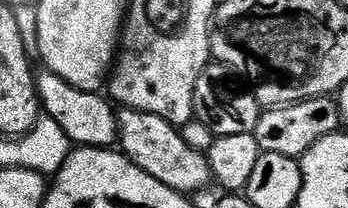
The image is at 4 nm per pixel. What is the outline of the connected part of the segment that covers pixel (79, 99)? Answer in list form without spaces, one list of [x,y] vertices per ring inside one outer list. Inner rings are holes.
[[[41,68],[35,74],[36,96],[43,112],[66,134],[73,146],[86,149],[112,149],[120,135],[120,122],[113,102],[100,93],[87,93],[70,87],[49,69]],[[105,97],[105,98],[104,98]],[[113,109],[113,110],[112,110]]]

